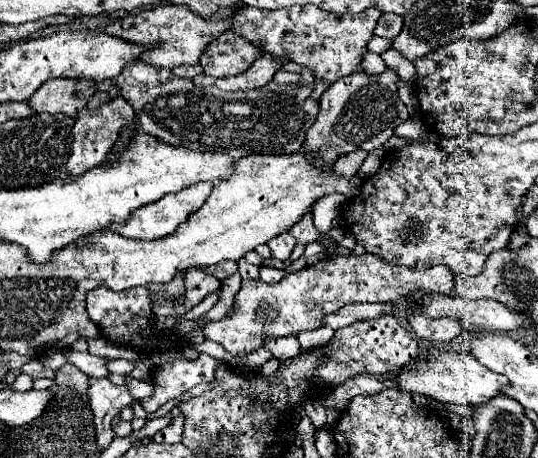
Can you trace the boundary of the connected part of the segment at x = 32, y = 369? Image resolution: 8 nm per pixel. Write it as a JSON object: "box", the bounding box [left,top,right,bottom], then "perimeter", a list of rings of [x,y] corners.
{"box":[21,360,55,378],"perimeter":[[[31,360],[29,364],[25,364],[25,366],[21,368],[21,372],[29,374],[31,378],[53,378],[53,374],[55,374],[55,370],[43,368],[43,366],[41,366],[37,360]]]}

